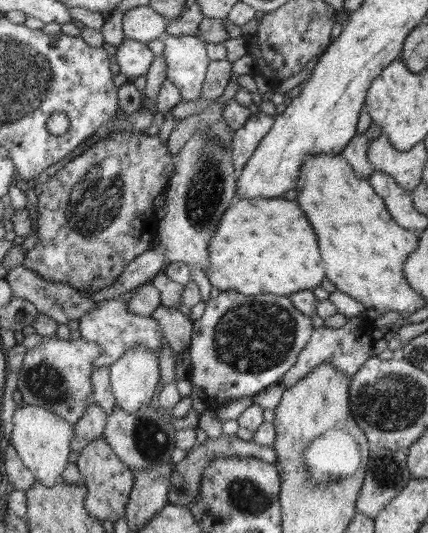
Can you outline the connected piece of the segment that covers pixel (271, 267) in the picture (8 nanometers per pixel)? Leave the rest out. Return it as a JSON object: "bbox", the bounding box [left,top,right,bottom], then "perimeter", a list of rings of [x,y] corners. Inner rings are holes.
{"bbox":[205,194,324,297],"perimeter":[[[235,194],[210,239],[205,275],[222,292],[238,290],[245,295],[262,292],[288,297],[320,286],[324,272],[318,268],[318,260],[316,234],[296,201],[281,197],[240,200],[240,195]]]}

